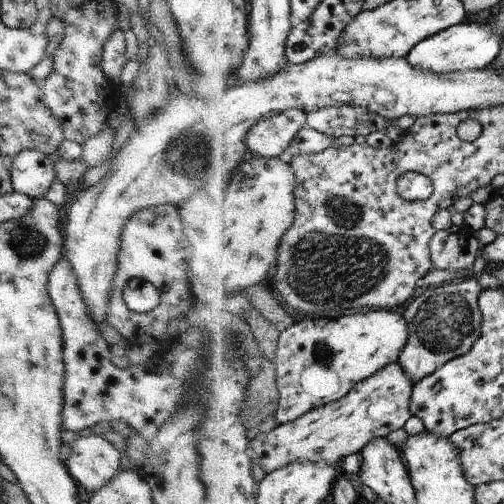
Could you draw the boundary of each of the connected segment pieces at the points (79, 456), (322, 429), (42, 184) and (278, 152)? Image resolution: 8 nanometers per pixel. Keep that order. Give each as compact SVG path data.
M92 434L72 443L72 453L65 464L76 483L93 494L121 471L123 456L106 438Z
M394 362L378 375L358 384L342 400L315 409L294 423L281 424L270 433L258 431L251 442L252 456L262 462L269 474L298 460L340 466L348 456L363 453L376 440L386 438L408 424L415 416L411 409L414 386L414 380L404 366Z
M34 149L22 150L14 158L10 174L14 191L30 199L43 198L56 179L52 160Z
M291 109L262 120L248 135L250 156L283 158L308 125L308 114L308 111Z

